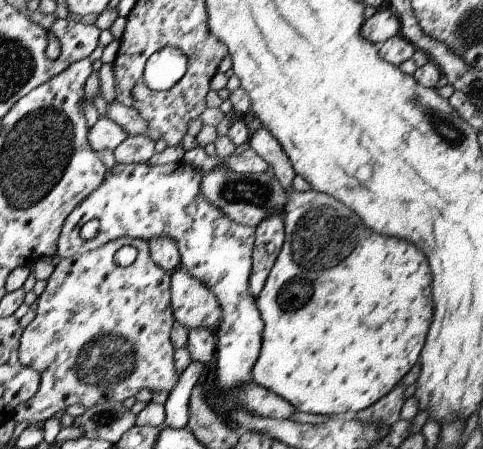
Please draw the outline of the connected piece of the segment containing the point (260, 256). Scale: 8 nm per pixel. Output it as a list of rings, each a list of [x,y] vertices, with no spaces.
[[[270,212],[258,226],[255,226],[255,241],[250,274],[250,294],[258,298],[272,266],[282,250],[285,237],[285,224],[280,212]]]

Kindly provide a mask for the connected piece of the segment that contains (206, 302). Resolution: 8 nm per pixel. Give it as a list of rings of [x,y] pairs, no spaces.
[[[182,266],[171,273],[171,306],[175,322],[188,330],[207,328],[215,332],[222,310],[214,293]]]

